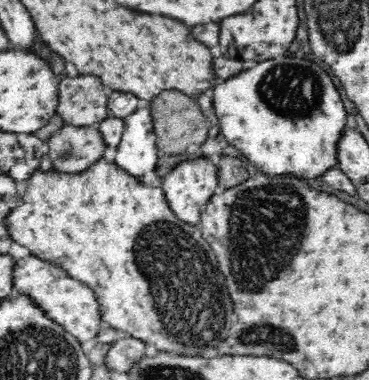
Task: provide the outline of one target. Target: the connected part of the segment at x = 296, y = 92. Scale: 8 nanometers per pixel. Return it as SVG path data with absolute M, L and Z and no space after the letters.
M275 57L274 59L267 60L265 63L259 63L257 67L249 69L249 71L243 71L241 75L233 77L231 81L225 81L223 85L216 87L214 90L214 108L217 115L221 132L226 137L226 140L239 149L239 151L247 157L253 167L258 170L258 174L265 174L266 176L271 175L293 175L293 178L297 179L323 179L328 171L340 167L339 149L340 143L343 142L343 137L347 133L347 129L352 128L347 125L347 109L339 96L339 91L335 87L335 83L331 81L331 77L319 67L315 65L313 60L305 61L305 59L295 59L295 57Z

